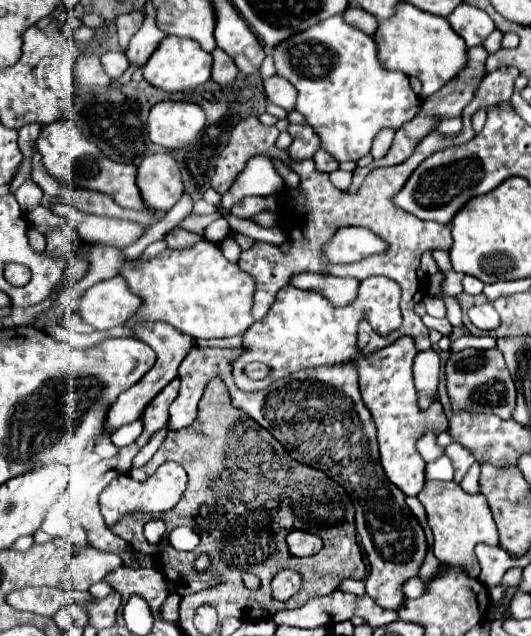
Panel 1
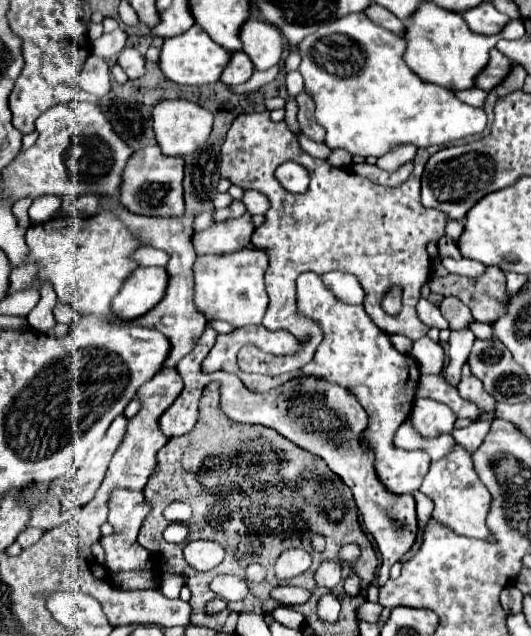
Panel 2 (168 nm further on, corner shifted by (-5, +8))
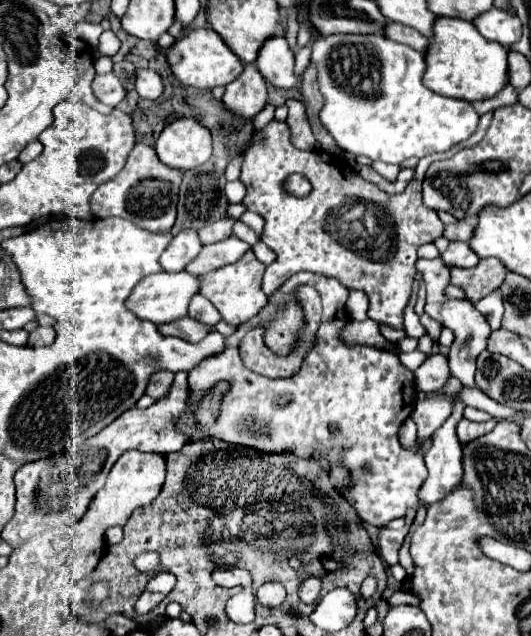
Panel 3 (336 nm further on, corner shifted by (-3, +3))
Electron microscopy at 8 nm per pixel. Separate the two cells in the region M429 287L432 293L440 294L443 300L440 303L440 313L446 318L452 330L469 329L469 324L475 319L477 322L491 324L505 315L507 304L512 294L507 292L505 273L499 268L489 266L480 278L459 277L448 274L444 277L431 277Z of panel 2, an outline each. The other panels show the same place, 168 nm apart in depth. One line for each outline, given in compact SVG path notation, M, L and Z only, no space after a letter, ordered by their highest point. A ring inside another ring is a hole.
M489 266L485 274L480 278L459 277L454 274L448 274L444 277L431 277L429 287L432 293L440 294L442 297L455 297L461 300L470 308L472 317L477 322L491 324L497 322L501 316L505 315L507 304L510 303L512 294L507 292L505 273L499 268Z
M443 297L439 310L452 330L469 329L469 324L475 320L470 308L455 297Z

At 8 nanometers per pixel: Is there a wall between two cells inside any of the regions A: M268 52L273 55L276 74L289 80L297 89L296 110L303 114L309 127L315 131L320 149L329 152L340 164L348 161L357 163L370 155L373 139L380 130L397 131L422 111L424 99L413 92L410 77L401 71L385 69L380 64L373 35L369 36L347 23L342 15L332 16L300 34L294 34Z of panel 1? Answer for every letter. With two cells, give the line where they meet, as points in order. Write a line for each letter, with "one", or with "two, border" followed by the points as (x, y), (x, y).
A: one

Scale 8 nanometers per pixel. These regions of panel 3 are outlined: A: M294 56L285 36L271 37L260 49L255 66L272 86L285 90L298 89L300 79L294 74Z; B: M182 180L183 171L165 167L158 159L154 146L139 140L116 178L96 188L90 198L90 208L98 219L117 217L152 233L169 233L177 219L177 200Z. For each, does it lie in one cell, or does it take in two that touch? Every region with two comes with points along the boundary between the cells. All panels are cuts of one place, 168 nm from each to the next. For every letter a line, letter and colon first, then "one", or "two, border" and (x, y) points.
A: one
B: one

